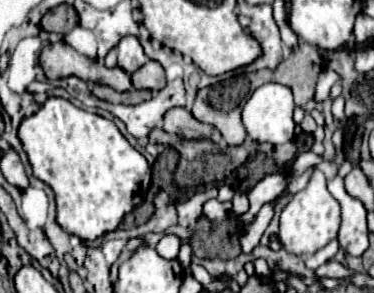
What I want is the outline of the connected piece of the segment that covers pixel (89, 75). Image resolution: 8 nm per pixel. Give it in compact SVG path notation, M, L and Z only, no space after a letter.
M55 41L47 45L41 51L39 61L47 79L63 79L63 77L75 75L83 81L101 83L115 91L131 89L131 77L125 71L121 71L121 67L107 69L105 65L99 65L97 61L91 61L85 55L77 53L65 41Z

